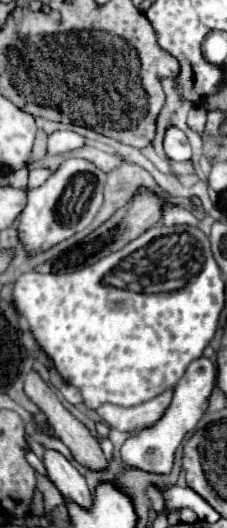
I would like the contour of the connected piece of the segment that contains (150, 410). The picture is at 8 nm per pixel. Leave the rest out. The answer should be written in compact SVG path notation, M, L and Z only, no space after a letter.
M165 390L163 394L151 398L151 402L143 402L143 404L131 406L131 408L123 408L123 406L115 406L115 404L103 404L97 408L97 414L111 428L117 428L123 432L141 430L141 428L151 426L153 422L157 422L163 416L167 406L171 404L171 396L173 396L173 390Z

